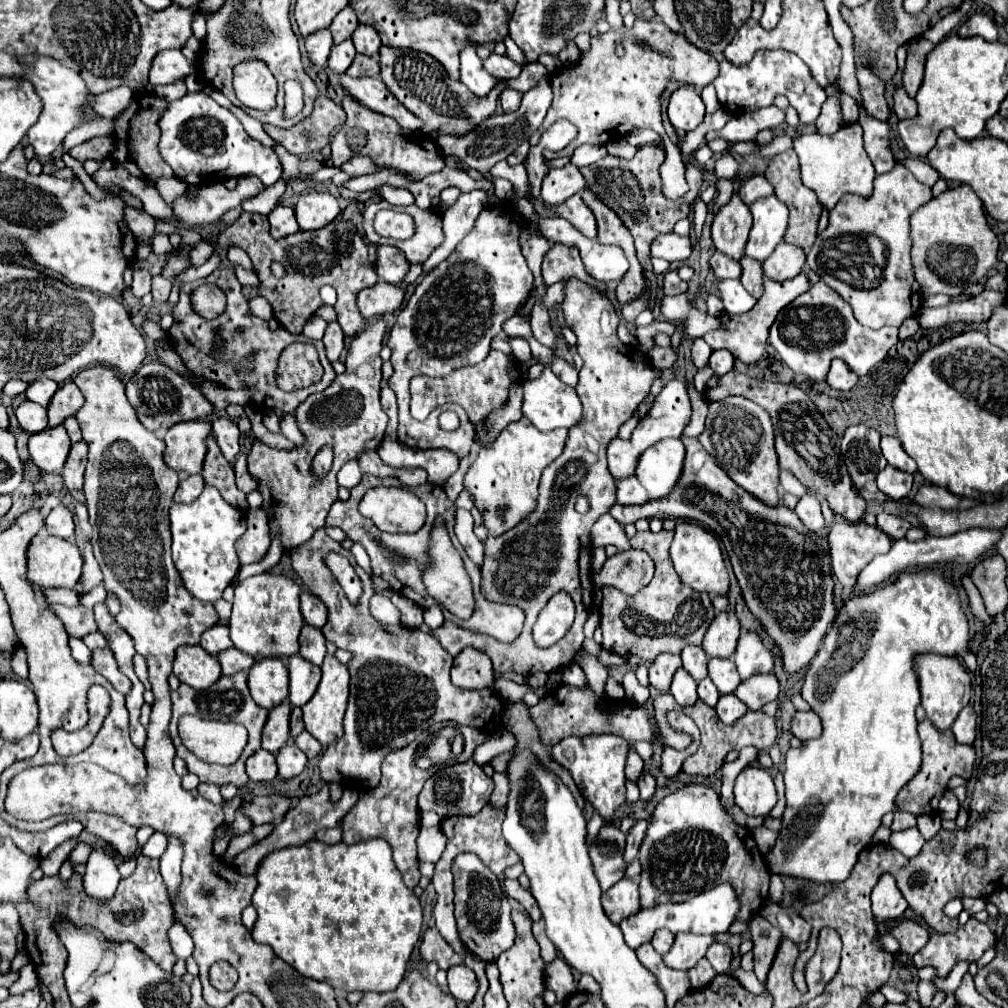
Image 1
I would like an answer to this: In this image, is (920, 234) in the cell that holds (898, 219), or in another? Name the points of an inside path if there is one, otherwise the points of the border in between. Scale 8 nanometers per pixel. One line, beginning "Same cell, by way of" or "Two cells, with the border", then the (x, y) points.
Two cells, with the border (923, 296), (921, 286), (917, 283), (913, 271), (910, 218), (919, 207), (928, 203), (932, 198)

